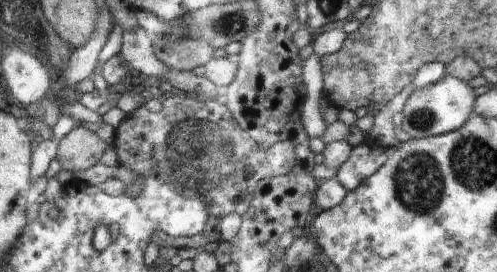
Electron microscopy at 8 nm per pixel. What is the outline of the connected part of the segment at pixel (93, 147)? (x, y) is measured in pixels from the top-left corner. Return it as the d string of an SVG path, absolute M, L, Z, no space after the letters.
M77 126L62 140L58 148L61 169L76 172L94 168L104 158L108 147L108 142L102 140L96 132Z

